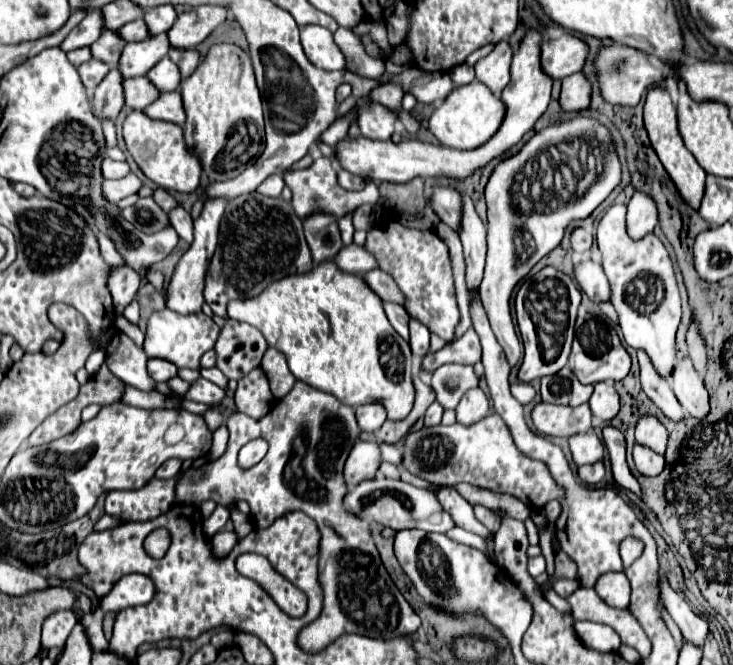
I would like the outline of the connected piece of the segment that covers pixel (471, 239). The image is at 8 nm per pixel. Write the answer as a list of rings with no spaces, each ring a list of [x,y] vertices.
[[[463,196],[465,204],[465,214],[461,222],[461,242],[463,242],[463,252],[465,252],[465,280],[467,280],[467,292],[469,298],[473,300],[475,294],[479,292],[481,284],[481,272],[485,268],[485,254],[487,254],[487,242],[485,242],[485,226],[479,220],[473,202],[469,196]]]

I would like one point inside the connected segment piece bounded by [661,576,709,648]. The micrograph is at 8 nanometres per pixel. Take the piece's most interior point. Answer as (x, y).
(694, 628)

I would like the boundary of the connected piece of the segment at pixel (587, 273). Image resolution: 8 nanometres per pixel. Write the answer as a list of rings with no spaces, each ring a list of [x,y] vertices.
[[[589,260],[575,264],[575,280],[593,302],[609,300],[609,284],[599,262]]]

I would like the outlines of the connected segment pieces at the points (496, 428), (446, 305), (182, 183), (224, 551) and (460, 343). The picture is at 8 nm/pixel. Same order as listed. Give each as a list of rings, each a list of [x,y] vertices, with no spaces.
[[[497,414],[485,416],[477,424],[463,426],[459,422],[451,426],[423,426],[421,430],[411,430],[403,438],[403,464],[407,472],[429,480],[433,484],[453,486],[459,482],[469,482],[473,486],[489,488],[493,492],[511,494],[525,502],[531,510],[543,508],[549,500],[563,496],[561,488],[553,482],[547,466],[543,462],[523,456],[513,444],[511,432]]]
[[[389,218],[383,226],[375,226],[367,232],[365,250],[375,256],[379,268],[393,276],[405,302],[403,308],[411,318],[421,320],[431,334],[451,342],[453,328],[459,322],[459,308],[455,302],[453,270],[449,260],[449,248],[433,230],[407,228],[399,220]]]
[[[131,110],[123,122],[123,138],[127,142],[127,150],[131,152],[143,174],[157,186],[177,192],[195,192],[199,188],[203,174],[201,158],[189,150],[181,126],[173,122],[153,120],[145,112]]]
[[[217,532],[215,536],[209,538],[209,544],[215,558],[225,558],[237,544],[237,536],[235,532]]]
[[[469,328],[459,340],[451,342],[449,346],[441,348],[435,354],[427,354],[423,358],[423,372],[431,374],[433,368],[439,368],[441,364],[455,362],[455,364],[475,364],[481,360],[481,344],[479,336],[473,328]]]

